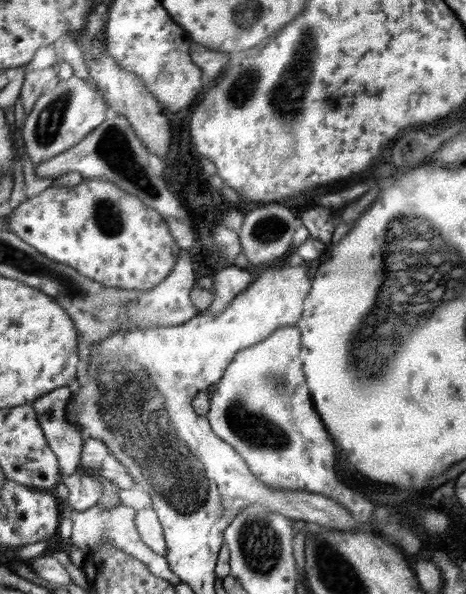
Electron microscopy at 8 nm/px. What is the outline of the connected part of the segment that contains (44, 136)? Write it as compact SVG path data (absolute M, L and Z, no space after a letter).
M76 75L67 80L59 80L51 92L42 94L32 112L25 116L23 142L34 166L73 148L106 120L108 104L97 86L95 89L91 83L90 80L81 80Z

